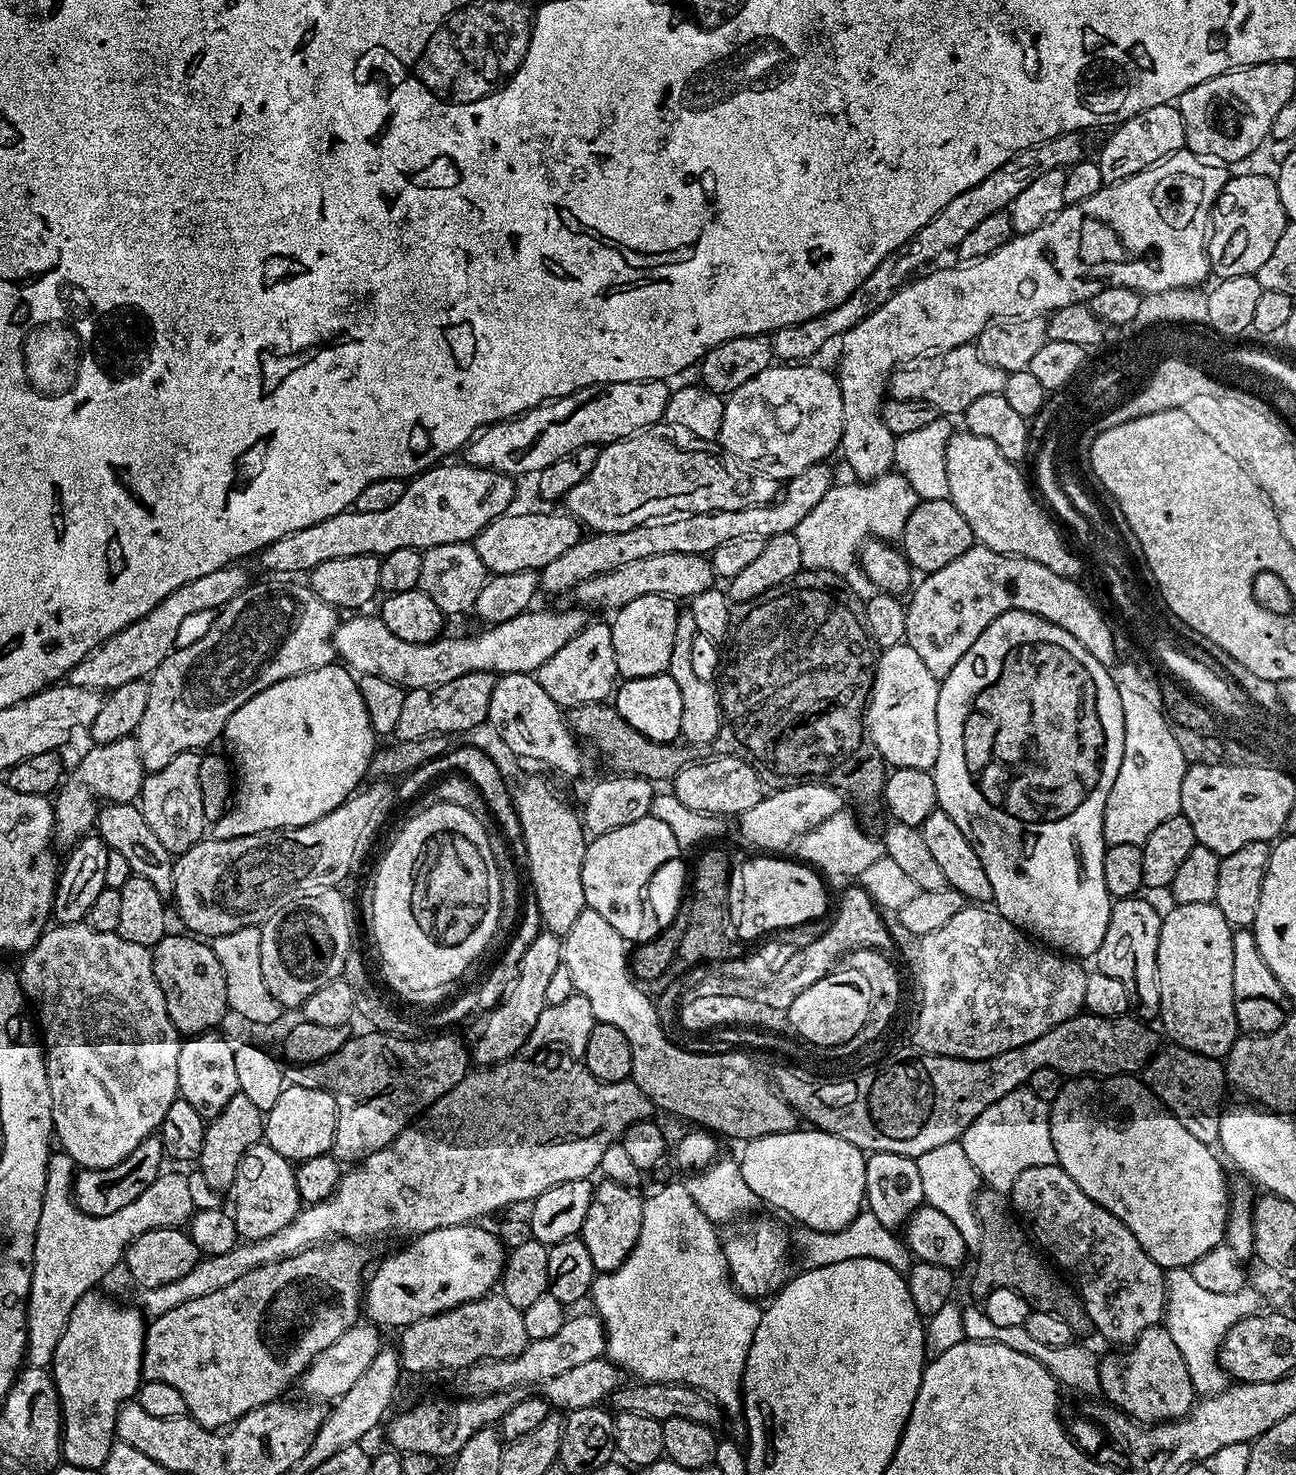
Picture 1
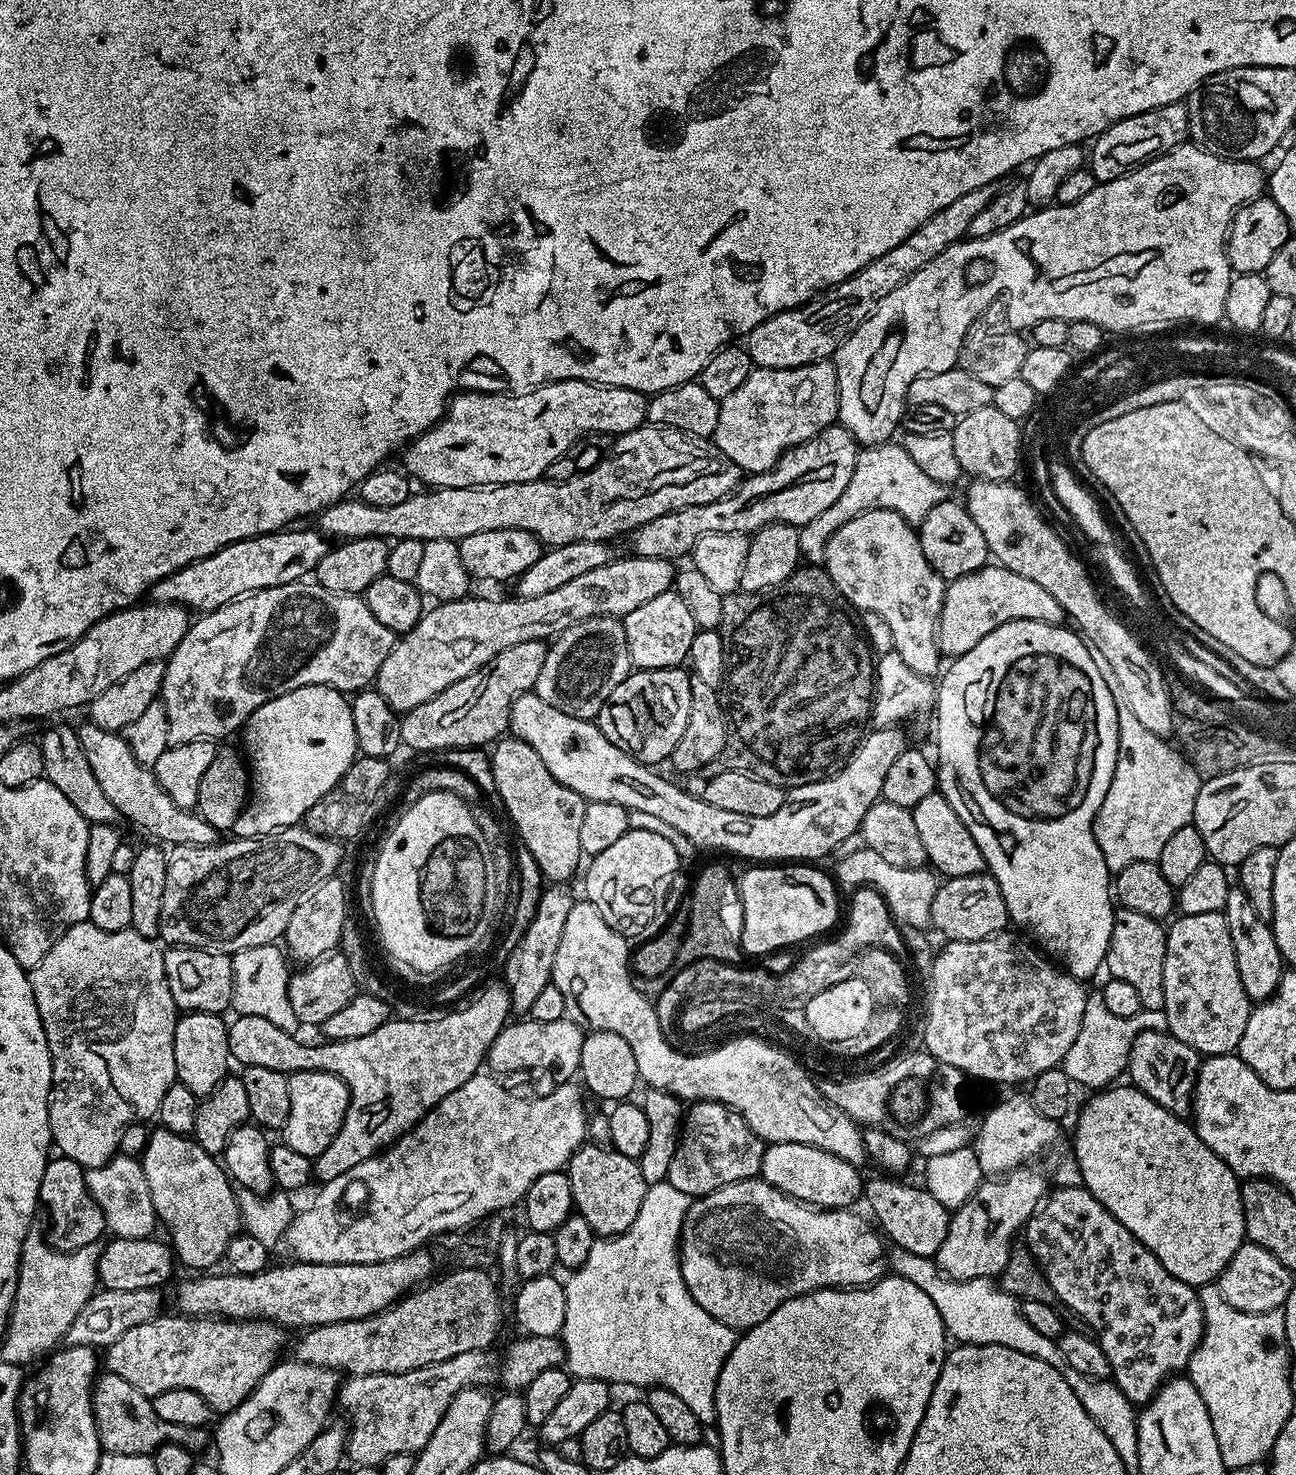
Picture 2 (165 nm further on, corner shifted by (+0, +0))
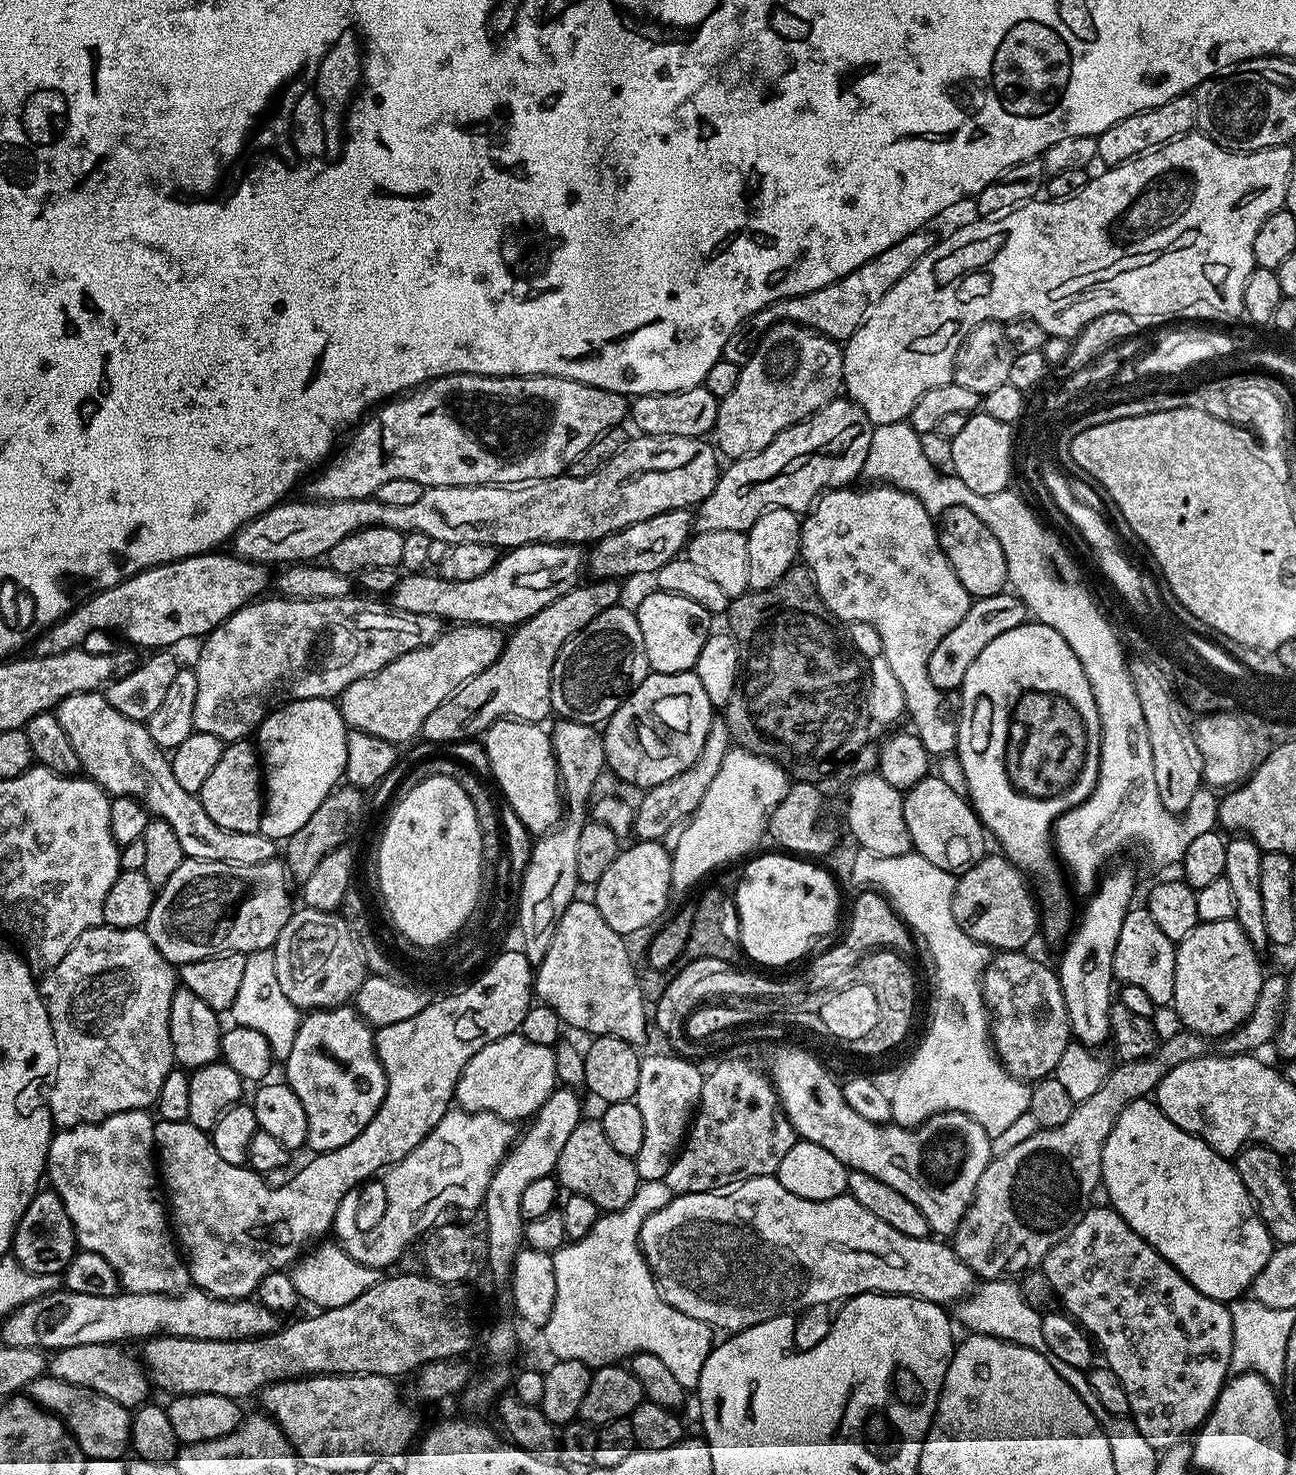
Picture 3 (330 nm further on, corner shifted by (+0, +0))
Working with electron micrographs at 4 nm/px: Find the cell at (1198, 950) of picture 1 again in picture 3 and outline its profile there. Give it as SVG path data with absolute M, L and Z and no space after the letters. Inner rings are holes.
M1234 918L1222 922L1201 922L1176 944L1174 958L1174 998L1171 1007L1176 1008L1176 1016L1183 1027L1197 1032L1205 1038L1228 1036L1239 1024L1248 1021L1248 1015L1258 1002L1258 994L1266 979L1266 971L1260 965L1261 953L1250 942L1242 926Z

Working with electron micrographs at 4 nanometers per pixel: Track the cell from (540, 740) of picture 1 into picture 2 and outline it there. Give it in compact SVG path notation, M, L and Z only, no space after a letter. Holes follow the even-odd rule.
M535 690L524 692L516 699L508 727L515 739L534 746L538 758L546 762L546 770L550 770L562 786L574 790L586 802L614 802L634 812L654 814L654 818L670 822L674 830L682 830L697 849L721 848L752 860L748 862L820 862L816 860L835 853L846 838L859 833L866 810L881 799L882 781L894 758L910 744L904 737L903 727L873 727L873 732L871 729L848 756L841 772L832 772L824 780L797 783L797 788L787 793L784 805L774 810L774 814L751 816L710 806L703 795L696 793L695 796L679 788L674 781L659 776L655 767L634 759L600 729L599 723L562 714L558 706L542 702Z

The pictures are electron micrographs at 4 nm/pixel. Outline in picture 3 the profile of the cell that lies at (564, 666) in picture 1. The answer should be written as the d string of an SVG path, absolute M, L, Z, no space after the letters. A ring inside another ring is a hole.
M624 607L602 610L602 614L594 618L594 622L575 632L558 650L550 678L552 710L557 717L593 726L603 725L612 717L614 710L618 710L621 702L650 675L646 646L642 642L642 626L638 626L635 611L631 607Z

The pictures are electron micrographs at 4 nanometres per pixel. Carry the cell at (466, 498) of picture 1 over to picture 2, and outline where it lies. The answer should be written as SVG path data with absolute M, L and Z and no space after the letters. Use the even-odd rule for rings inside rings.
M315 527L295 528L267 532L264 536L228 544L222 550L159 580L150 589L151 599L158 604L180 604L193 613L203 614L218 610L249 592L303 581L307 572L308 575L315 573L330 544L325 533Z

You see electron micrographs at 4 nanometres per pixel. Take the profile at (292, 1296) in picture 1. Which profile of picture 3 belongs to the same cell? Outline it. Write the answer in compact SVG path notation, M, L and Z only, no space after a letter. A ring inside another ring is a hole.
M91 1344L90 1346L70 1346L55 1353L50 1360L50 1375L62 1382L106 1394L114 1398L124 1408L135 1410L149 1399L150 1377L141 1361L128 1352L123 1352L120 1344Z

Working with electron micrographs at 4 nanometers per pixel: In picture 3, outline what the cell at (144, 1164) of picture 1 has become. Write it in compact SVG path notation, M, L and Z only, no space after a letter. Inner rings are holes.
M51 1190L37 1191L14 1230L11 1256L30 1274L60 1276L77 1251L76 1228L66 1214L66 1206L62 1206L62 1198Z

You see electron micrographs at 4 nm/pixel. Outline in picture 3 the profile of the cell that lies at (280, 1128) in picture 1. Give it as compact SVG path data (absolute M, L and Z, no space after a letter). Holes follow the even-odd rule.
M355 1007L317 1008L309 1011L301 1019L298 1034L294 1038L294 1046L286 1061L288 1076L286 1083L298 1094L298 1102L302 1102L302 1110L306 1110L307 1147L313 1153L338 1150L338 1146L346 1146L346 1142L354 1142L362 1130L374 1118L374 1114L382 1106L382 1098L386 1094L386 1074L376 1057L376 1041L373 1029L356 1012Z

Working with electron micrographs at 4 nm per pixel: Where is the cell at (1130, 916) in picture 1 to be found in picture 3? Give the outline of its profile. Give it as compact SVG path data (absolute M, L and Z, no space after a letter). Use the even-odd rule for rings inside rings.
M1129 907L1126 918L1122 922L1122 931L1118 933L1118 946L1114 946L1114 966L1112 975L1121 985L1139 986L1148 997L1150 1002L1158 1006L1171 1005L1174 998L1174 958L1176 957L1176 944L1158 927L1158 922L1148 913L1147 907Z

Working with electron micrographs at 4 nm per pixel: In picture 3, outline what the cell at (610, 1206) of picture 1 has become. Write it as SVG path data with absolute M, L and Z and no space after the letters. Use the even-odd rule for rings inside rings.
M596 1118L581 1119L580 1124L574 1126L566 1146L562 1146L562 1154L558 1154L554 1176L565 1193L590 1198L590 1202L594 1202L594 1206L598 1206L604 1214L622 1210L622 1206L634 1198L642 1183L635 1159L618 1154L618 1150L610 1146L606 1130L602 1130L600 1121Z

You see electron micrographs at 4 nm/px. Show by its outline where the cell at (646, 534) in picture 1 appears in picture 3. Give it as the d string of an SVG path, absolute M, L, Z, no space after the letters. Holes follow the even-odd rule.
M837 398L832 400L826 406L822 406L805 420L799 420L794 426L790 426L786 430L782 430L782 434L778 434L778 438L774 438L774 442L770 442L770 446L766 446L766 450L762 450L753 456L743 456L741 460L733 460L727 466L728 469L721 471L716 478L714 490L710 490L710 494L701 504L697 504L694 509L694 528L696 532L705 532L706 530L738 530L747 534L754 526L754 522L763 512L767 512L770 508L785 508L797 514L804 514L815 505L818 497L834 488L843 488L853 483L855 476L859 477L864 470L866 462L866 454L870 451L870 438L874 425L870 422L870 418L866 418L866 414L862 410L862 406L858 406L847 398Z

